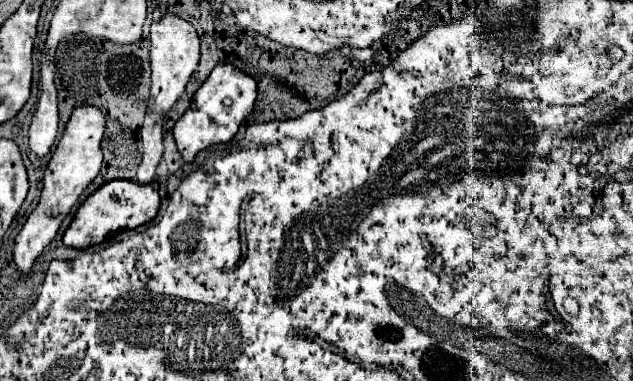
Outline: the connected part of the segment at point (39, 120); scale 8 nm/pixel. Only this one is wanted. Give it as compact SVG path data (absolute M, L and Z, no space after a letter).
M43 62L41 68L41 98L37 104L37 112L33 116L29 128L29 148L37 158L49 154L59 124L59 108L57 108L57 88L53 82L53 62Z

